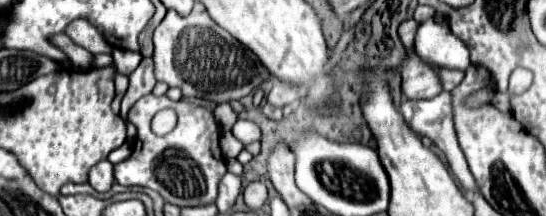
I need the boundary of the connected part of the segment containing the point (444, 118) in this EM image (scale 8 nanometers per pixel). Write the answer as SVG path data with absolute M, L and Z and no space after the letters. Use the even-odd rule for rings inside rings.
M447 91L441 92L441 94L435 96L429 100L405 100L400 106L401 113L407 124L415 130L415 132L421 132L421 136L427 136L431 138L447 156L449 160L449 166L455 174L455 178L461 182L461 186L469 192L475 190L475 178L473 174L469 172L469 166L467 166L467 160L459 148L459 142L457 142L457 134L455 134L455 126L453 126L453 98Z

